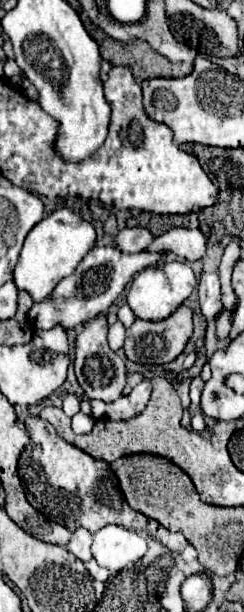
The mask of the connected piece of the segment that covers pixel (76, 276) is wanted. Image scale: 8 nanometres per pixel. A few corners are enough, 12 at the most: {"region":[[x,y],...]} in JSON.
{"region":[[91,248],[51,296],[33,328],[73,330],[105,314],[131,276],[161,252]]}

